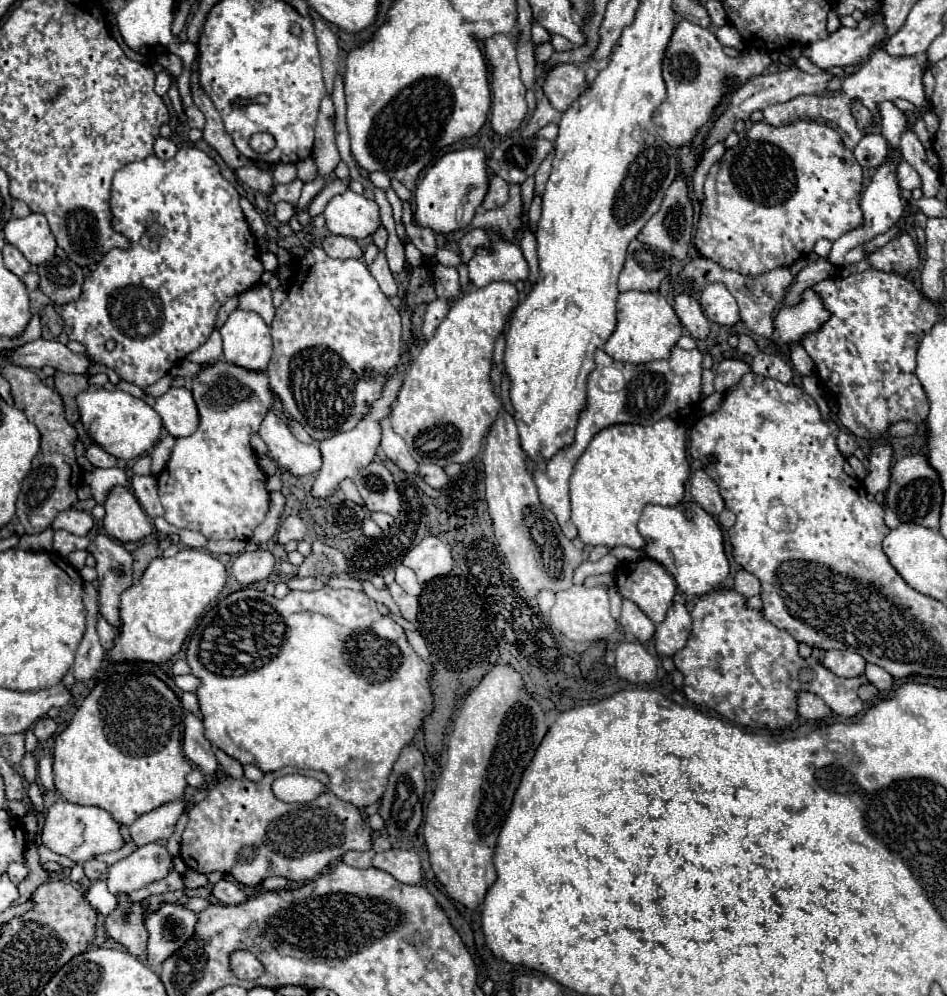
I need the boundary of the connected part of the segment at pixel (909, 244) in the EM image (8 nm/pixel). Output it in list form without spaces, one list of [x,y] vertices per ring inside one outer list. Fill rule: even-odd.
[[[897,235],[891,243],[871,253],[869,263],[885,273],[907,273],[919,265],[919,253],[909,235]]]

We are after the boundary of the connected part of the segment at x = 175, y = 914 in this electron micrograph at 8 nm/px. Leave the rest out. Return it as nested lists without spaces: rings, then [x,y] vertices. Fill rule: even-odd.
[[[165,903],[145,919],[145,925],[149,931],[147,965],[157,967],[193,935],[195,913],[179,903]]]

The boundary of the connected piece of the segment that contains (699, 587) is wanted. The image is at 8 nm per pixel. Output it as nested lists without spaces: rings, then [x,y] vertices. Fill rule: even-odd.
[[[681,501],[673,507],[649,503],[639,519],[639,533],[645,539],[641,551],[659,561],[687,595],[705,595],[719,587],[729,575],[729,559],[725,555],[723,533],[719,523],[695,501]]]

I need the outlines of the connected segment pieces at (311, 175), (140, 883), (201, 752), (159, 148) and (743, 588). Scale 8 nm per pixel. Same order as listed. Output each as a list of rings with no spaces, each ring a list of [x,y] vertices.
[[[305,159],[305,161],[299,161],[297,163],[297,171],[299,171],[299,179],[303,183],[311,183],[317,179],[319,171],[317,171],[317,165],[313,163],[313,159]]]
[[[149,843],[135,849],[129,857],[113,863],[109,867],[107,887],[113,895],[131,893],[135,889],[147,887],[153,881],[163,879],[171,869],[173,857],[159,843]]]
[[[187,713],[185,717],[185,735],[183,735],[183,753],[193,761],[203,773],[213,775],[217,771],[217,759],[211,753],[211,743],[203,735],[203,723],[197,715]]]
[[[159,137],[159,139],[155,141],[155,155],[157,155],[159,159],[171,159],[175,153],[177,153],[175,141],[163,139],[163,137]]]
[[[739,571],[735,575],[735,589],[747,597],[753,597],[753,595],[761,593],[761,583],[755,575],[751,575],[747,571]]]

